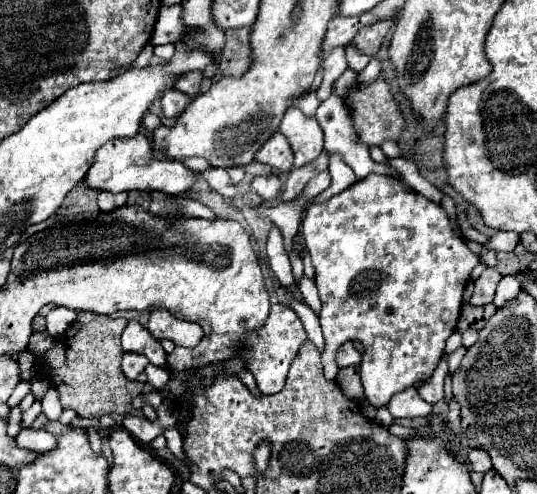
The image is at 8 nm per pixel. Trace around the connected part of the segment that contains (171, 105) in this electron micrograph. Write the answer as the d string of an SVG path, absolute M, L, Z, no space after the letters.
M172 89L172 91L166 91L166 95L162 95L160 103L166 117L178 117L190 103L190 97L178 89Z

